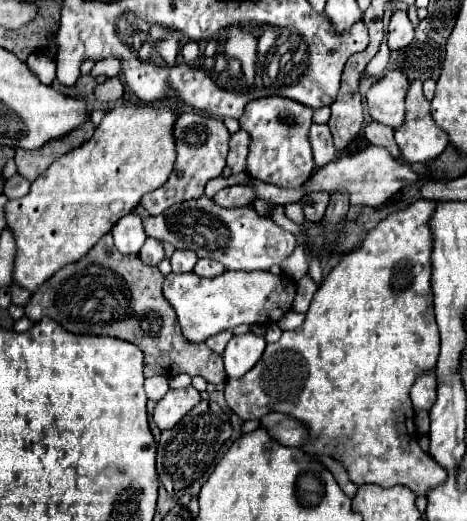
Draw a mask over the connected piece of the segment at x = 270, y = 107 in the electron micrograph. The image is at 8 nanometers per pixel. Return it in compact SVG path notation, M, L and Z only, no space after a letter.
M269 96L253 100L245 106L243 116L239 118L241 130L251 136L249 156L247 156L247 174L263 180L267 184L275 184L279 188L299 188L315 170L313 150L309 144L309 128L311 128L313 110L299 102Z

